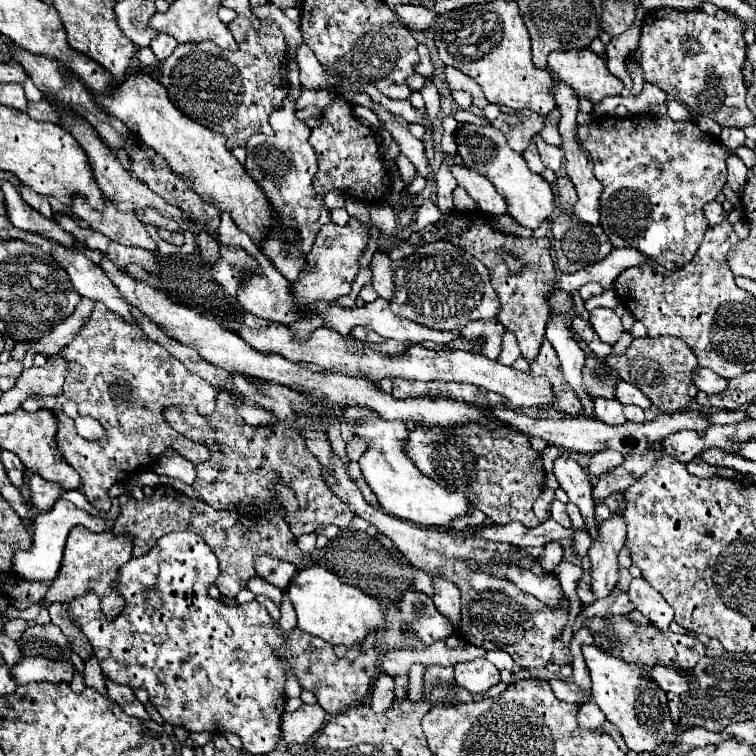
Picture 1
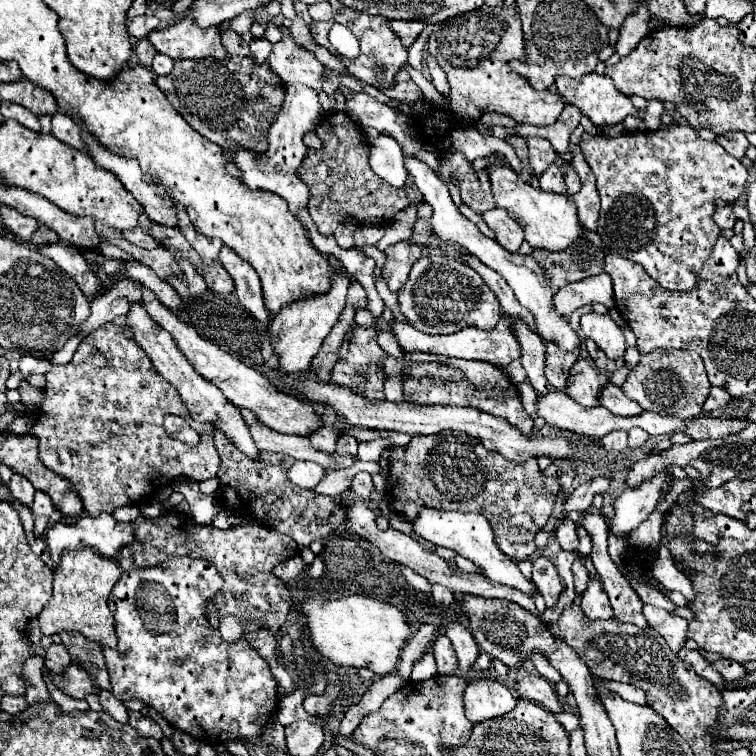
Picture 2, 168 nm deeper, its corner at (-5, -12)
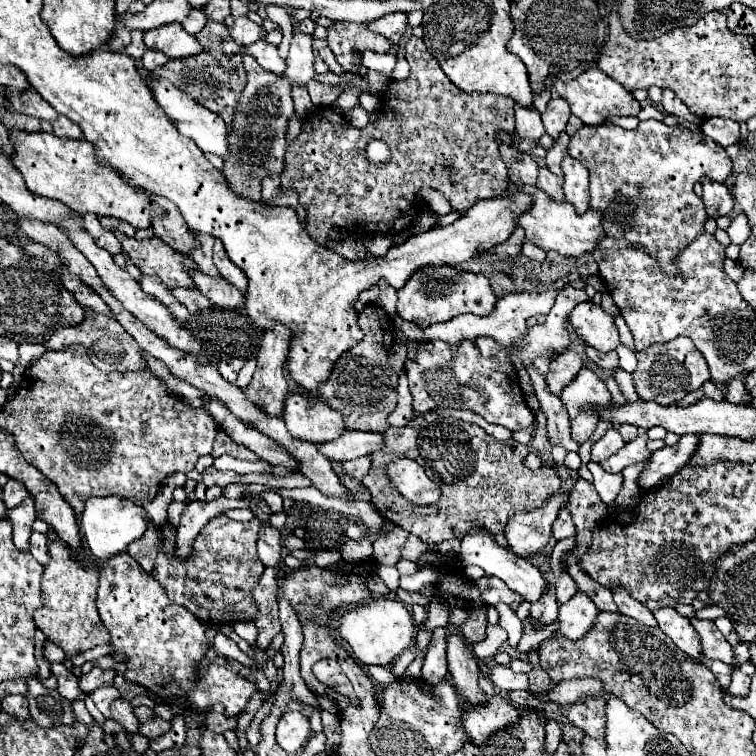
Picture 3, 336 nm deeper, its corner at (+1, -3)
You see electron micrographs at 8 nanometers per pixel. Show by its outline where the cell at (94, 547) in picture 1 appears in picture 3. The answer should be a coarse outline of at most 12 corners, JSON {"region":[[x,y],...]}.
{"region":[[50,541],[48,641],[74,657],[110,635],[96,611],[98,569]]}

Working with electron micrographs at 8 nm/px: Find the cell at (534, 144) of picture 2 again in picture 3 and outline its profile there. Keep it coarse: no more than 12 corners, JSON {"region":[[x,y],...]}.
{"region":[[516,105],[516,133],[538,141],[544,135],[534,105]]}

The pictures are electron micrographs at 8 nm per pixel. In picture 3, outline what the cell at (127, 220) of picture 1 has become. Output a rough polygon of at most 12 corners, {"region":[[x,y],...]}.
{"region":[[116,237],[142,275],[168,289],[194,287],[188,255],[158,237]]}

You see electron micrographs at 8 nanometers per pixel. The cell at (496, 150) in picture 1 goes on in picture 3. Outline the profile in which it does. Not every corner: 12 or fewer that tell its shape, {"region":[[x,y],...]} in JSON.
{"region":[[532,185],[532,209],[520,215],[526,241],[566,257],[592,253],[604,215],[578,215],[568,201],[554,201]]}

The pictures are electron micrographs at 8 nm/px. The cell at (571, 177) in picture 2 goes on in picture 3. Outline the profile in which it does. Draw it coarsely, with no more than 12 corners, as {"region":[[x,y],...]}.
{"region":[[562,131],[546,153],[546,167],[562,175],[560,161],[568,155],[568,133]]}

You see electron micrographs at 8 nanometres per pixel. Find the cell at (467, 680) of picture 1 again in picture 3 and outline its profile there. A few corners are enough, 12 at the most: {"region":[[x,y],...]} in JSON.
{"region":[[502,693],[464,713],[474,745],[518,723],[518,709]]}

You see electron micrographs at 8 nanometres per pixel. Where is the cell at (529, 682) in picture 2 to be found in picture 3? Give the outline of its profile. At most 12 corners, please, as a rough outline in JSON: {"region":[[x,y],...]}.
{"region":[[504,665],[490,669],[496,691],[528,690],[528,675]]}

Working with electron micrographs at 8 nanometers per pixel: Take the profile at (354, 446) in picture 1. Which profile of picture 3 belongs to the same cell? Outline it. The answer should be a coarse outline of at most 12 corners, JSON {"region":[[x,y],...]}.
{"region":[[346,431],[318,445],[330,461],[372,455],[384,447],[380,433]]}

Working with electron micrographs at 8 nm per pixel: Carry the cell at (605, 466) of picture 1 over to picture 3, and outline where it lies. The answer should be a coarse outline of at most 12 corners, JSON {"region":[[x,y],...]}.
{"region":[[554,495],[534,511],[514,513],[504,529],[508,551],[524,559],[550,541],[568,501]]}

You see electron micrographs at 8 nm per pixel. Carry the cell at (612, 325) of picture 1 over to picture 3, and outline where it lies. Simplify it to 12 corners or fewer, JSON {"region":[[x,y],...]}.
{"region":[[588,301],[568,317],[590,347],[614,351],[618,329],[612,315]]}

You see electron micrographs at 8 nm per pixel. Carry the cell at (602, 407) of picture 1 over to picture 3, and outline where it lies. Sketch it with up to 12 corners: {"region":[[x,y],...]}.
{"region":[[618,429],[592,445],[590,461],[602,463],[626,443]]}

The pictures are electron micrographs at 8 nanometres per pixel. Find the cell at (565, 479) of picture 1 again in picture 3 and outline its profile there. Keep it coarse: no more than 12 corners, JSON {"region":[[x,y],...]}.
{"region":[[614,591],[622,615],[648,627],[658,625],[652,611],[626,591]]}

